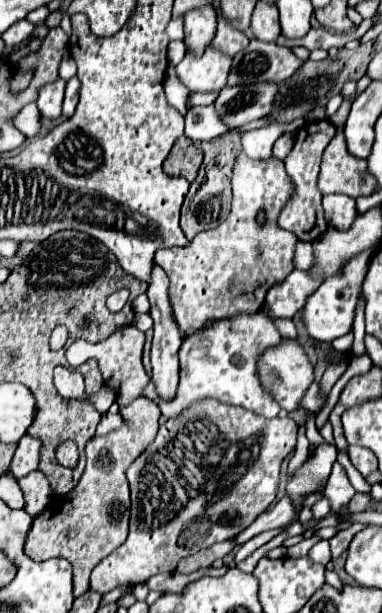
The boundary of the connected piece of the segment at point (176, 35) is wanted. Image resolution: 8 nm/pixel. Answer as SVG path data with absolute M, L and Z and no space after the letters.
M170 18L168 22L168 28L166 28L166 34L170 36L170 40L182 40L184 38L184 26L182 26L184 18Z

